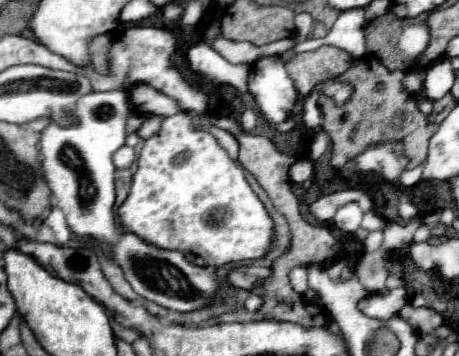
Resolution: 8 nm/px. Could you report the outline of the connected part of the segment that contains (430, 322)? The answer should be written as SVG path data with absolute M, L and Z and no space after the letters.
M411 304L403 306L401 318L407 320L417 330L417 334L421 334L421 336L431 334L435 328L439 328L443 324L441 314L437 314L435 310L431 310L431 308L415 308Z

